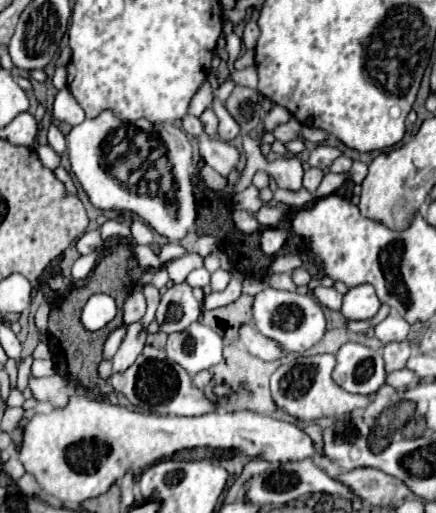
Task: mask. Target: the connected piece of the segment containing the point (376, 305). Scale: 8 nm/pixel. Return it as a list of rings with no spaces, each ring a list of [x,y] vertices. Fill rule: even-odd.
[[[364,283],[364,285],[356,285],[356,287],[348,289],[340,311],[346,319],[362,321],[362,319],[374,317],[378,309],[380,309],[380,299],[376,297],[374,287]]]

